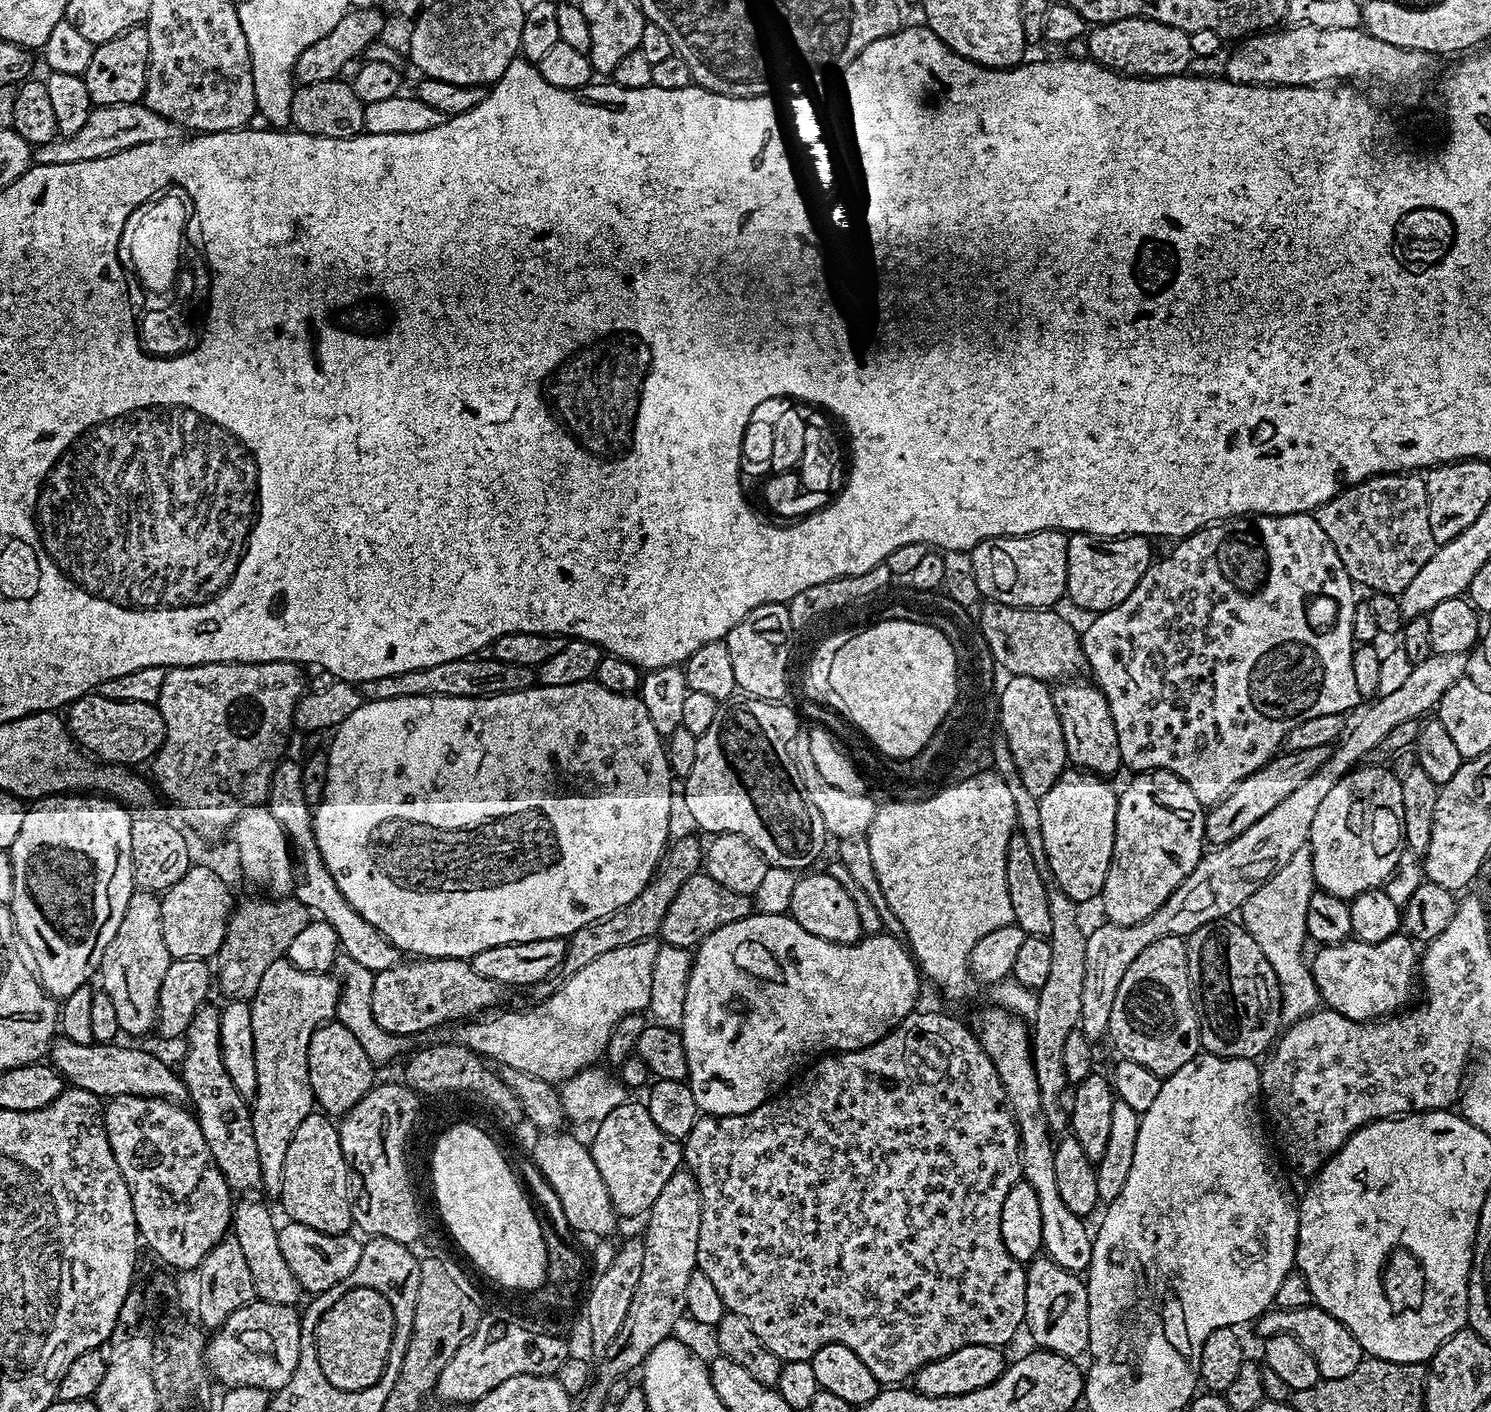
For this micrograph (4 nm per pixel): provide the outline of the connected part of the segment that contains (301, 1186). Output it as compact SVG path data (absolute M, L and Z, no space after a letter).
M313 1110L294 1130L290 1146L286 1146L286 1170L282 1174L282 1190L278 1203L284 1207L289 1221L328 1236L342 1236L354 1228L352 1188L348 1163L342 1154L339 1127L323 1111Z

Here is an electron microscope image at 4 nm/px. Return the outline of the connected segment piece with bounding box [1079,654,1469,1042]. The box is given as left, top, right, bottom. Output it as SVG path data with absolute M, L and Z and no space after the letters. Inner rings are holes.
M1433 654L1430 658L1426 658L1426 662L1415 665L1410 678L1406 678L1406 682L1400 689L1393 690L1390 694L1383 694L1369 703L1373 704L1361 714L1360 724L1353 726L1352 733L1340 745L1338 745L1339 743L1335 745L1331 759L1322 765L1314 775L1306 778L1306 782L1302 782L1302 786L1298 786L1298 790L1294 790L1294 794L1290 794L1283 802L1278 802L1278 806L1274 806L1274 810L1270 810L1270 814L1266 814L1266 818L1258 818L1258 822L1254 822L1254 826L1250 826L1250 830L1246 830L1229 844L1222 844L1205 851L1198 866L1186 878L1186 882L1182 882L1182 886L1178 886L1178 890L1174 890L1174 894L1170 894L1170 898L1166 898L1166 902L1162 902L1162 906L1158 906L1158 910L1154 910L1154 914L1150 918L1146 918L1134 926L1118 926L1100 922L1093 932L1091 929L1087 933L1086 978L1082 982L1082 1014L1080 1015L1079 1031L1084 1032L1086 1038L1093 1042L1099 1041L1099 1036L1103 1037L1107 1033L1110 1010L1114 1006L1114 994L1118 994L1118 986L1122 983L1122 974L1126 974L1126 970L1130 970L1130 962L1134 962L1134 958L1138 958L1138 954L1142 954L1142 950L1146 950L1146 946L1150 946L1150 942L1158 942L1158 938L1167 936L1187 938L1194 930L1198 930L1198 926L1206 926L1215 920L1223 920L1239 913L1250 898L1250 894L1254 894L1254 890L1258 890L1258 886L1262 886L1277 870L1286 866L1286 862L1290 862L1290 858L1294 858L1294 850L1298 850L1298 846L1308 843L1310 826L1314 826L1314 814L1318 814L1318 806L1322 802L1322 798L1326 798L1326 794L1330 794L1330 790L1334 790L1334 786L1342 777L1347 776L1361 762L1367 761L1372 755L1374 746L1378 746L1378 742L1382 742L1382 738L1386 738L1386 734L1390 734L1390 730L1394 730L1394 726L1411 720L1419 721L1420 716L1427 717L1429 715L1427 712L1431 708L1433 711L1439 705L1442 694L1446 694L1446 690L1450 690L1450 686L1454 686L1454 682L1465 679L1467 672L1464 671L1468 668L1468 659L1469 657L1465 654Z

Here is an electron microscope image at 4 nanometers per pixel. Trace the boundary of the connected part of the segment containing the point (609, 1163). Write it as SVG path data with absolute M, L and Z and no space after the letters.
M625 1102L610 1110L610 1114L595 1125L593 1132L596 1133L590 1139L594 1166L598 1166L598 1174L602 1174L602 1182L606 1182L612 1208L620 1218L643 1217L652 1207L654 1198L662 1194L662 1186L670 1182L675 1172L681 1171L684 1158L681 1141L662 1134L643 1103L632 1103Z

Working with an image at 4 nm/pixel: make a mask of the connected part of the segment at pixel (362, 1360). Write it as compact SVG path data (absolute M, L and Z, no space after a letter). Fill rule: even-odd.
M350 1288L346 1292L341 1293L338 1300L333 1300L328 1306L330 1314L320 1314L316 1318L314 1324L314 1332L310 1333L312 1340L312 1348L314 1348L315 1356L322 1364L322 1376L330 1382L336 1384L340 1388L376 1388L378 1384L384 1382L386 1372L388 1372L390 1364L390 1338L397 1334L399 1321L396 1314L396 1306L394 1304L386 1304L378 1294L368 1292L366 1290L358 1290L352 1292Z

